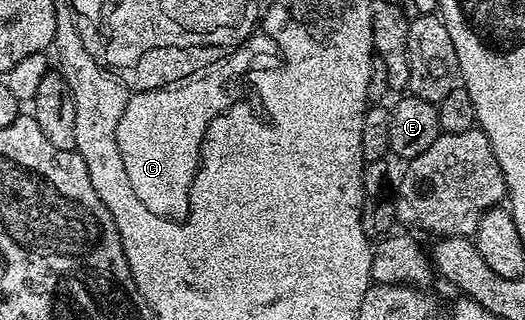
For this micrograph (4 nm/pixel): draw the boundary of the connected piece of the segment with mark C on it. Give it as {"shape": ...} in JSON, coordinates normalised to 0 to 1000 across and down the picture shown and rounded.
{"shape":[[[488,100],[438,169],[341,263],[246,291],[232,375],[225,375],[225,475],[255,603],[293,675],[322,681],[328,694],[358,678],[358,616],[370,538],[381,513],[381,456],[392,441],[406,391],[404,366],[427,306],[427,253],[484,219],[531,209],[535,194],[530,138],[522,138],[512,106]]]}

